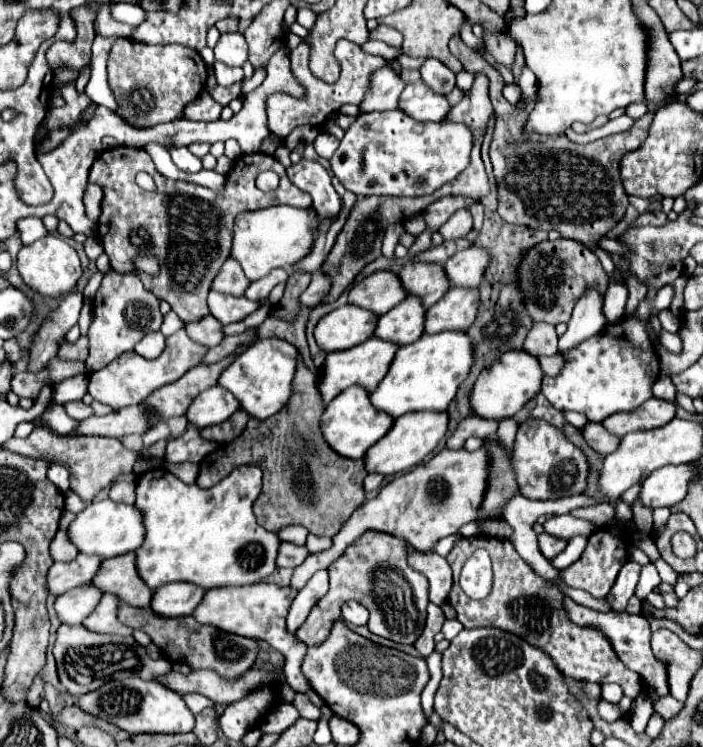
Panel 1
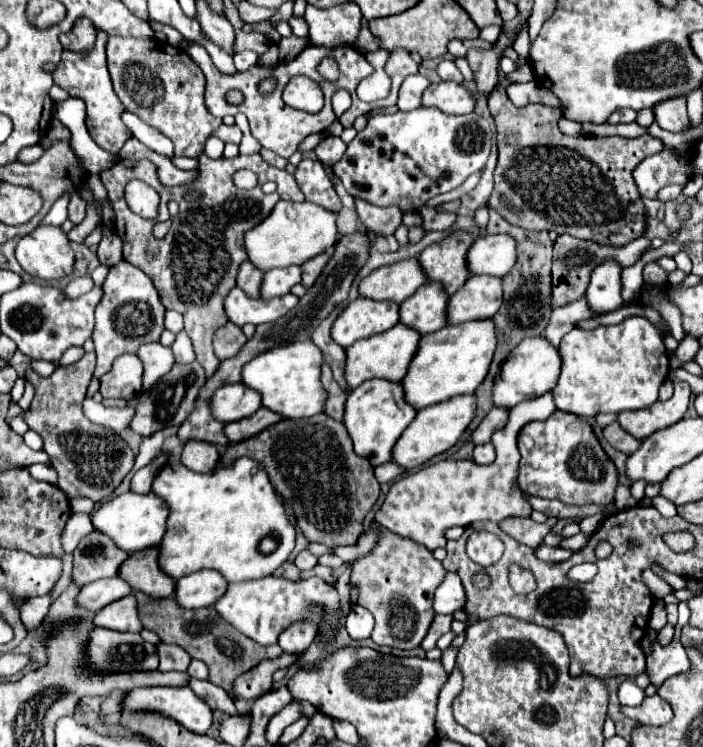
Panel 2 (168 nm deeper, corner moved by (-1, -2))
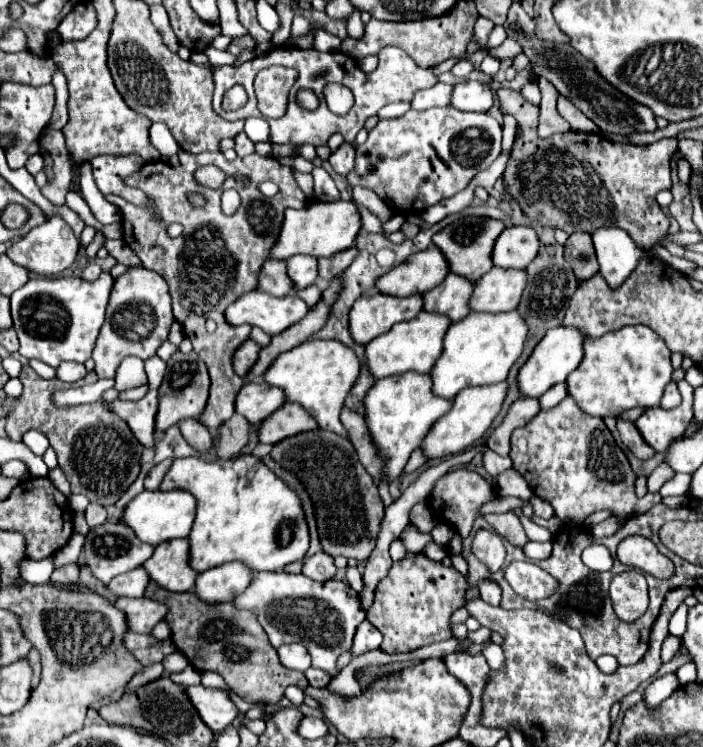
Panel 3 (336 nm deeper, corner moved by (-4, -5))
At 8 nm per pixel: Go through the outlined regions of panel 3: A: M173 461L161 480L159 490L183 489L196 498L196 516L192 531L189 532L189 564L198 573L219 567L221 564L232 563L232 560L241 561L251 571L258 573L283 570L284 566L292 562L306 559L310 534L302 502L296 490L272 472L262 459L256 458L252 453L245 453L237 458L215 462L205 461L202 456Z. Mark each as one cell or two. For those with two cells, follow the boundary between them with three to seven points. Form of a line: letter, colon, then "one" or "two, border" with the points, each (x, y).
A: one

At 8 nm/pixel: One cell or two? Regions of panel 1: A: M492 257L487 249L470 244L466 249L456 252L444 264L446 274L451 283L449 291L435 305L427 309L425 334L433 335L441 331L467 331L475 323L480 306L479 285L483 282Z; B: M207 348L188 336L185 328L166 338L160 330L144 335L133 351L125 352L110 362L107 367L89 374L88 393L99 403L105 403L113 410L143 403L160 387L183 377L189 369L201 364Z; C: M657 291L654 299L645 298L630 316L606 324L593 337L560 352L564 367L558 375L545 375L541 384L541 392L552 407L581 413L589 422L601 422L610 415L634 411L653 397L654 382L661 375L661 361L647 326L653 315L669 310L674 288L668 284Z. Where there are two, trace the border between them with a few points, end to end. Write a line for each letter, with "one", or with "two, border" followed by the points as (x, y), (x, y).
A: two, border (451, 286), (475, 286), (478, 288)
B: two, border (167, 338), (164, 342), (165, 346), (158, 357), (147, 358), (133, 350)
C: one

